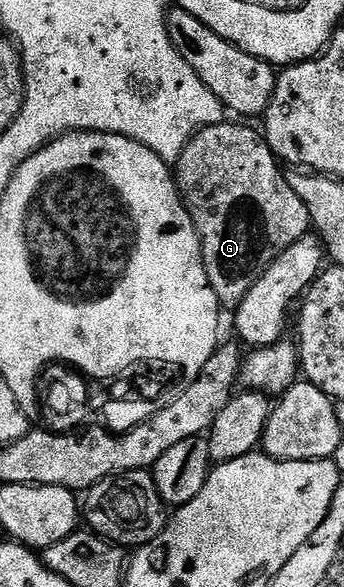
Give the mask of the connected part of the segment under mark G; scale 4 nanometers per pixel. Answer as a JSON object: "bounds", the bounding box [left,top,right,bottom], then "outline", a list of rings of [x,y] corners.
{"bounds":[174,123,312,306],"outline":[[[236,123],[240,124],[215,124],[196,133],[174,162],[176,188],[196,227],[200,256],[204,260],[208,281],[224,306],[240,304],[244,295],[254,286],[262,265],[269,259],[268,251],[271,248],[273,257],[281,256],[290,245],[298,242],[298,238],[309,235],[312,223],[302,198],[294,194],[289,177],[284,177],[285,169],[272,153],[267,140],[257,129],[255,132],[247,128],[244,125],[247,123]]]}

